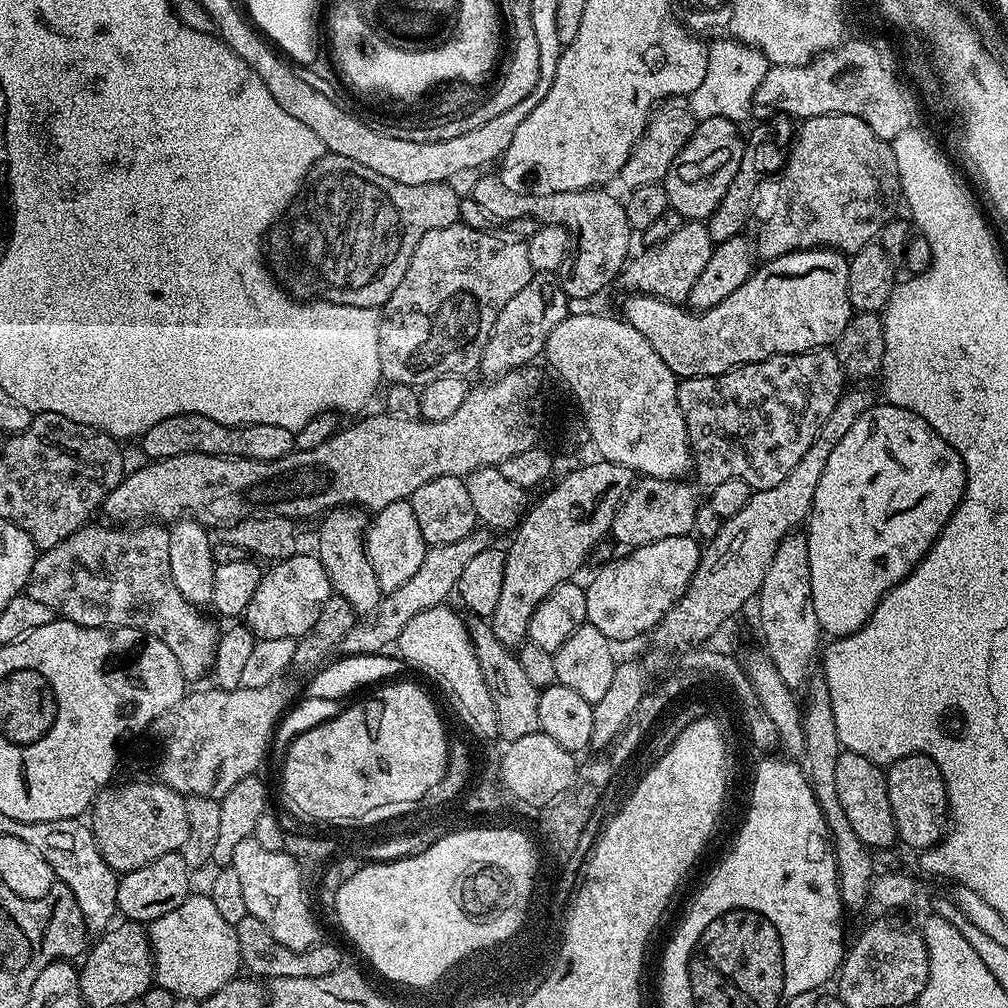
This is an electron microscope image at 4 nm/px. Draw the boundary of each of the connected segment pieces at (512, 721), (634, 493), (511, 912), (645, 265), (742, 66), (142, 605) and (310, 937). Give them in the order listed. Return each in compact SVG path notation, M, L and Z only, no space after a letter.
M469 615L466 623L474 646L474 654L478 658L478 666L482 666L482 678L486 678L490 698L494 698L494 710L498 714L499 739L511 742L540 731L538 722L540 689L536 688L534 682L530 682L528 675L522 671L519 655L513 649L505 647L502 642L498 642L487 619Z
M653 476L637 479L614 514L611 539L616 539L618 543L625 544L625 549L631 550L650 542L658 542L658 538L689 535L696 527L698 501L695 490L684 483L688 482L683 479L663 480Z
M464 832L453 834L450 837L452 840L444 839L442 842L437 842L436 848L431 847L425 852L417 852L415 855L407 855L403 859L366 866L355 874L354 880L348 880L348 884L344 884L344 888L340 892L340 913L334 917L335 923L340 924L341 930L352 939L353 949L356 952L368 953L368 956L372 956L372 960L376 960L376 964L380 964L380 968L384 968L384 972L388 972L388 976L396 976L396 980L412 980L412 984L425 984L427 980L432 980L432 976L436 976L436 972L440 972L440 968L444 968L444 964L452 964L452 960L456 960L456 956L460 956L460 952L468 952L468 948L480 948L480 944L492 944L492 940L500 940L500 936L508 936L508 932L512 932L512 928L516 928L516 924L520 924L520 912L524 912L524 896L528 896L528 880L532 880L532 848L526 846L524 835L517 834L517 832Z
M699 220L682 222L678 230L670 234L670 238L645 247L645 252L637 251L625 264L618 277L618 284L628 294L656 296L660 300L673 302L687 301L690 290L694 290L694 282L698 282L698 274L702 274L706 262L710 262L713 247L707 223Z
M716 38L708 48L706 62L706 78L702 78L698 90L688 97L688 105L697 121L706 118L726 118L743 122L752 116L752 103L758 86L762 86L762 78L766 78L769 62L757 48L751 48L741 40Z
M89 522L83 528L79 528L74 534L67 536L62 542L58 542L58 546L54 546L50 550L40 552L34 562L34 570L30 570L30 578L28 579L28 587L26 595L34 598L34 602L43 602L45 606L50 606L50 610L57 617L65 620L72 620L75 624L80 624L84 628L137 628L143 632L154 634L154 638L158 638L162 642L166 642L166 646L170 646L170 650L174 654L174 658L178 658L178 666L182 670L185 681L200 680L203 676L207 677L212 670L214 662L214 654L216 653L216 638L218 635L217 621L215 619L207 620L203 616L204 612L199 607L190 604L186 598L182 596L180 590L174 584L174 578L170 572L170 557L169 557L169 529L160 522L140 522L135 526L109 526L107 523L96 524L97 522Z
M250 838L234 846L230 867L238 873L248 915L258 918L258 922L262 922L282 946L301 952L317 944L321 939L320 928L316 925L319 924L318 917L308 913L311 902L306 890L302 890L302 874L290 854L266 850L255 838Z

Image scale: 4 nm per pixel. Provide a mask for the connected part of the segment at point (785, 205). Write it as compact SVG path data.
M850 114L812 116L809 120L803 121L799 127L800 129L796 132L796 141L793 142L792 148L790 144L790 151L786 156L783 169L785 172L777 180L771 180L771 178L761 180L760 188L756 191L751 219L754 221L754 228L756 224L754 251L761 261L773 260L791 252L809 252L811 248L832 248L835 252L845 254L862 250L866 245L873 243L879 237L884 224L897 215L896 203L899 205L902 200L898 162L894 158L894 150L892 149L891 143L878 138L878 134L874 134L874 130L870 130L870 126L866 126L866 122L862 122L862 118L854 118Z

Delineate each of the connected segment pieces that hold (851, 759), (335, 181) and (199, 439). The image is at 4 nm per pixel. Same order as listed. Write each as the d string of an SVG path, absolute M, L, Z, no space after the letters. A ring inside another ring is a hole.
M841 751L835 767L835 785L850 827L867 849L892 848L897 843L894 810L890 806L885 769L873 757Z
M328 152L321 156L313 164L311 170L308 171L307 183L309 185L312 184L312 189L308 193L306 193L307 191L303 193L303 196L305 195L304 208L298 209L296 213L293 211L287 218L281 219L269 231L266 237L266 256L270 261L270 268L274 273L275 279L289 293L295 294L300 298L312 297L328 300L332 304L362 306L363 308L375 308L377 310L383 309L384 304L390 298L390 294L394 294L394 290L398 290L398 282L402 282L402 278L406 274L406 266L410 266L410 258L414 254L414 246L418 246L422 234L426 234L435 228L445 228L461 219L460 196L451 188L453 186L451 183L426 182L422 186L406 186L402 182L394 182L394 178L386 178L382 174L370 170L370 166L362 166L362 162L354 162L354 158L342 158L342 154Z
M178 414L174 418L162 418L162 422L154 422L154 426L150 426L150 430L146 430L144 435L139 437L138 444L144 447L144 452L149 461L153 460L165 460L166 458L174 458L178 454L183 452L205 452L211 456L241 456L247 460L277 460L283 456L291 456L294 451L294 445L292 445L292 440L294 440L294 433L290 430L286 430L282 426L266 426L265 424L241 424L238 428L231 428L226 426L222 422L214 422L214 418L206 418L202 414Z

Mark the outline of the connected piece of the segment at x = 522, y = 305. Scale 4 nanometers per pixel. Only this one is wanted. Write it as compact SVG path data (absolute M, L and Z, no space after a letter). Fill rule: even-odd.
M537 272L532 275L530 282L498 310L498 318L494 318L494 330L490 330L490 338L484 347L480 359L479 375L495 378L513 372L515 368L531 365L535 356L539 357L544 351L544 343L550 330L558 322L570 315L570 298L564 293L559 279L550 272Z

